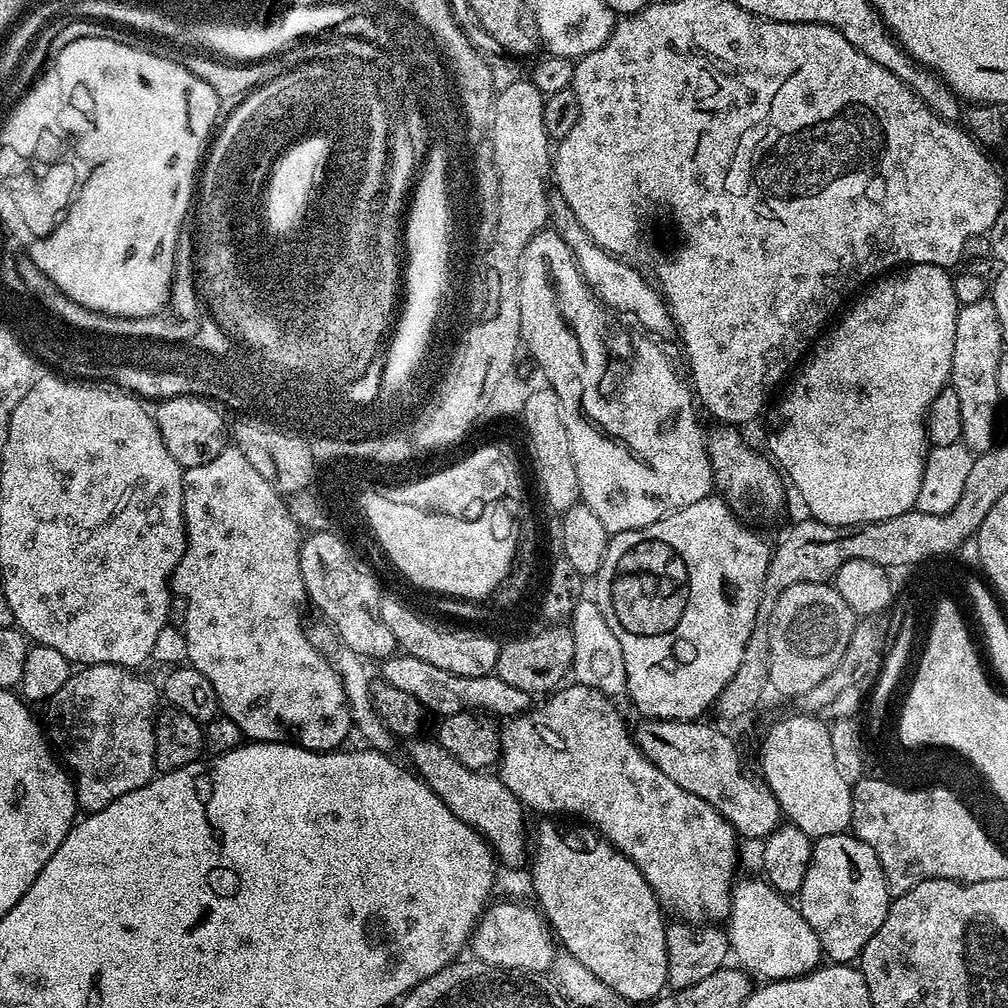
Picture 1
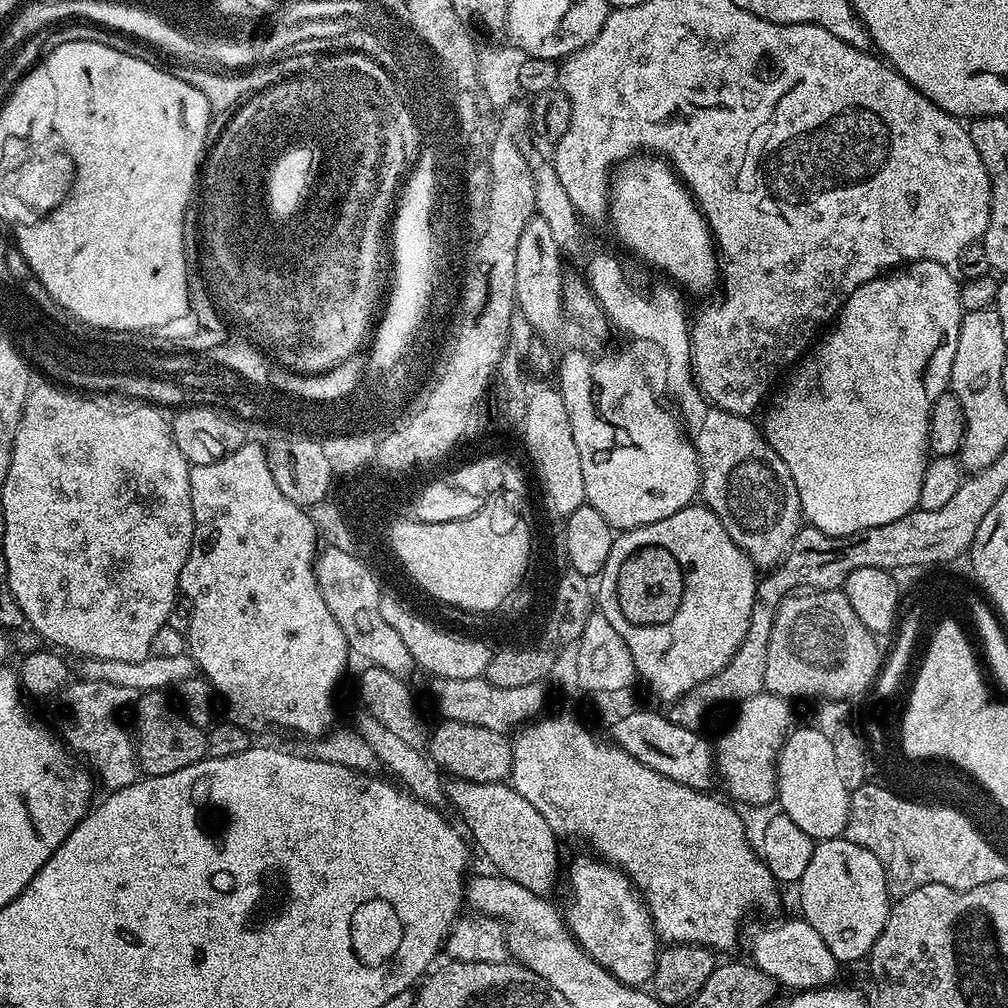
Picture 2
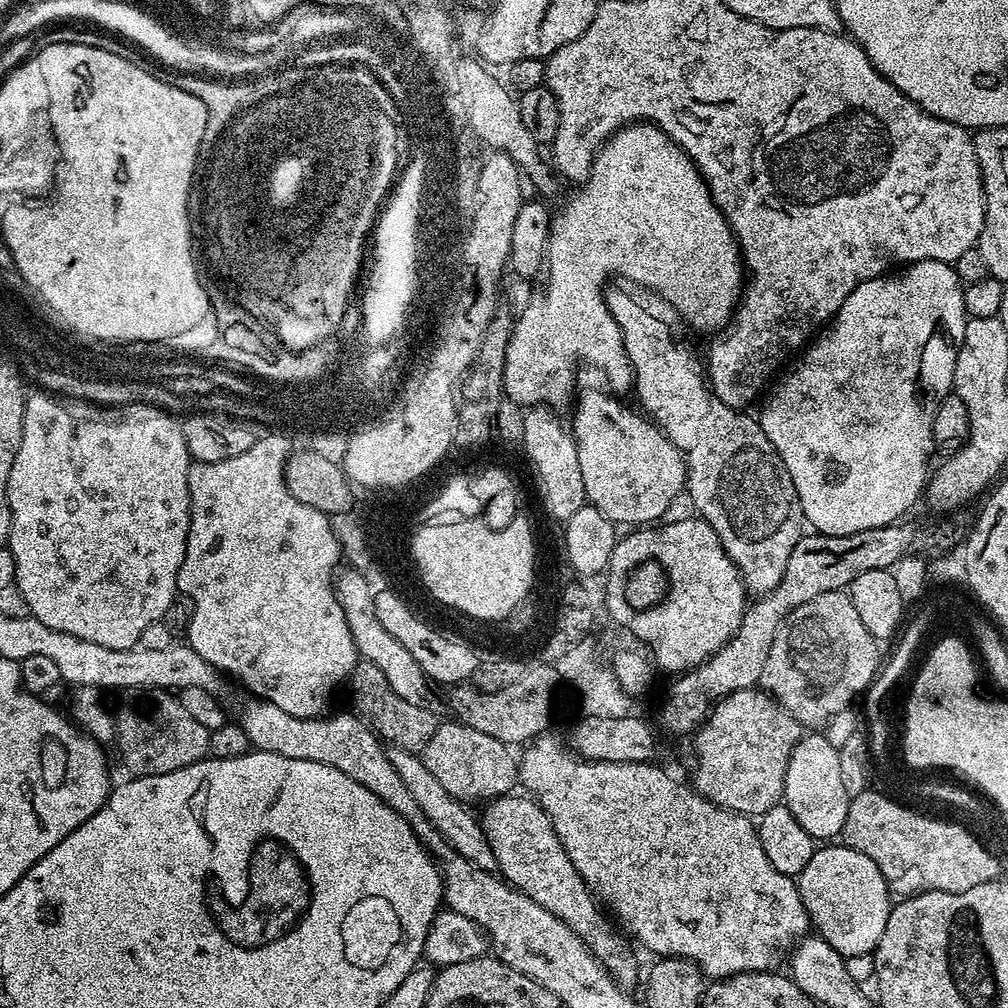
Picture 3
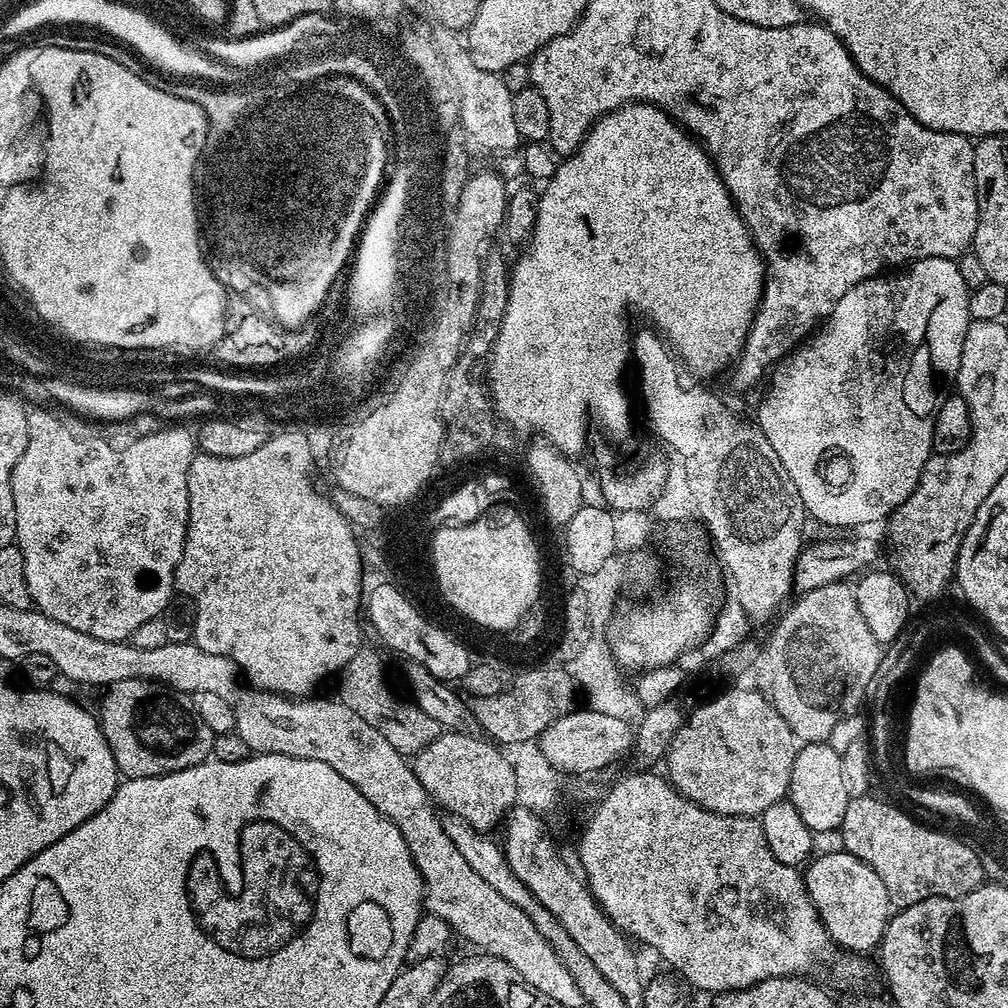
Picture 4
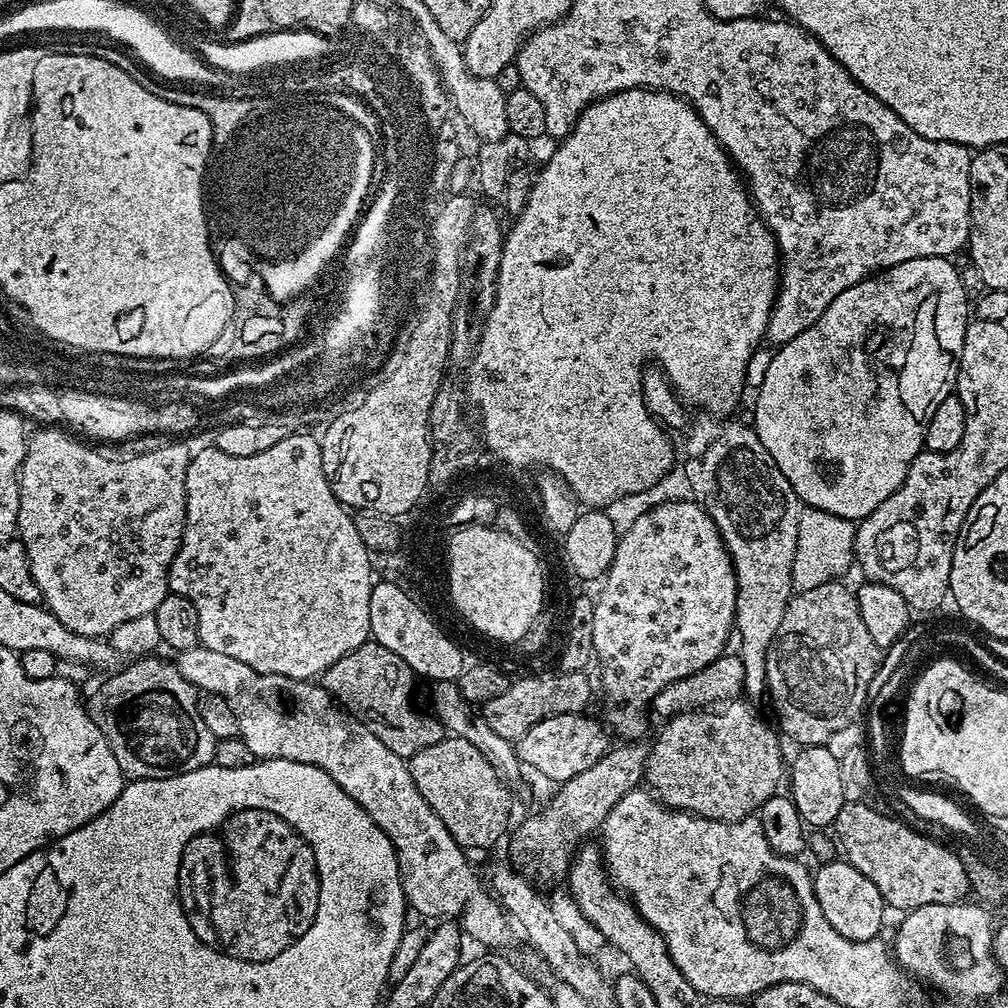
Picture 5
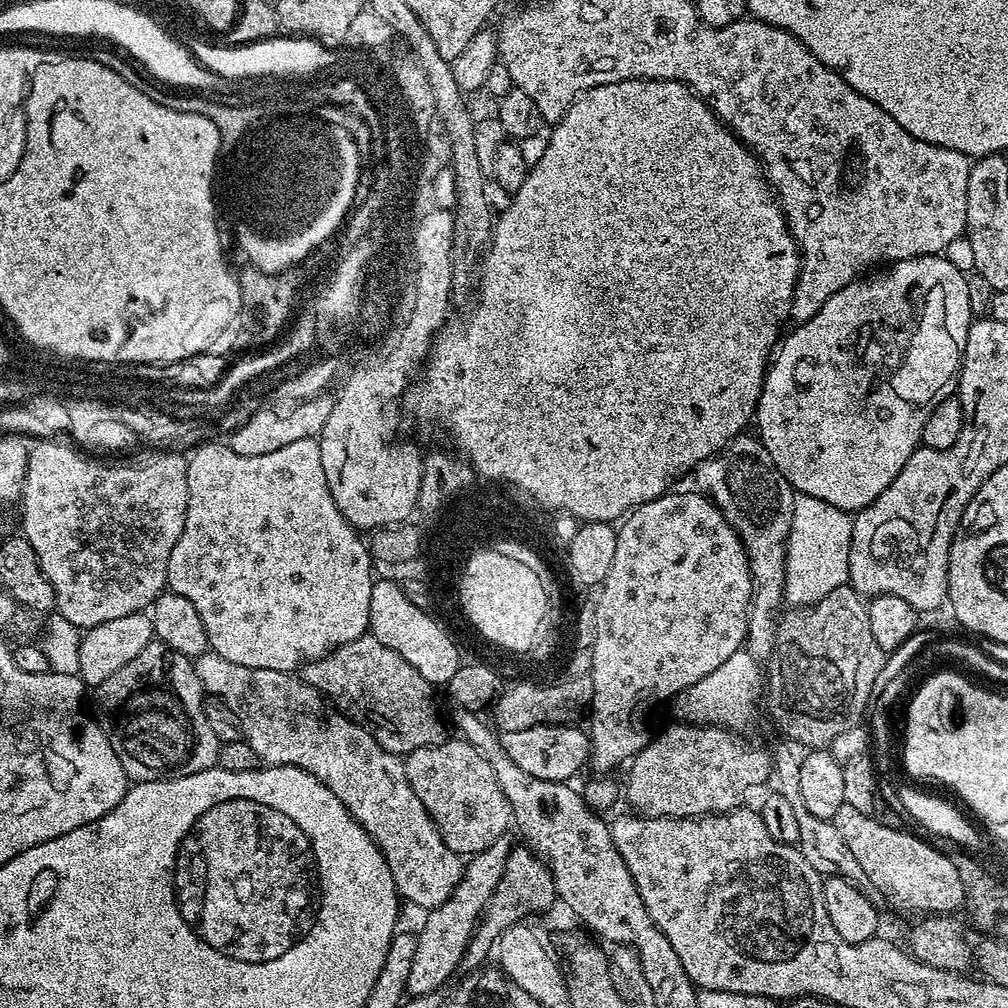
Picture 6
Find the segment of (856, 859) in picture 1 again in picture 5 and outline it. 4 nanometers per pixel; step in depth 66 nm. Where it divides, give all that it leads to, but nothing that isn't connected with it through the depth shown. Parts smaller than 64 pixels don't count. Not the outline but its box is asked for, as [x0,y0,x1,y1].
[812,858,886,940]

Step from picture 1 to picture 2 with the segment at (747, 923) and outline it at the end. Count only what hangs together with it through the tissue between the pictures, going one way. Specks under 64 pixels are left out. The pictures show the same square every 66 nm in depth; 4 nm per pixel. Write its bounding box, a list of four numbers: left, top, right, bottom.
[751,918,842,990]

